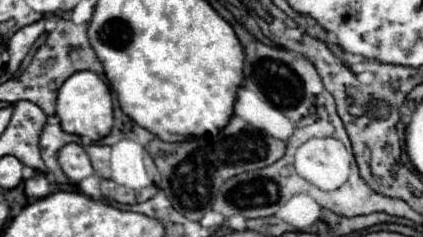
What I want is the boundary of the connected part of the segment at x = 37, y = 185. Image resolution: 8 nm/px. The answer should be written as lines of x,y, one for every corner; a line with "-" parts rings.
35,172
33,178
25,180
25,194
29,198
45,198
51,194
51,184
43,172

